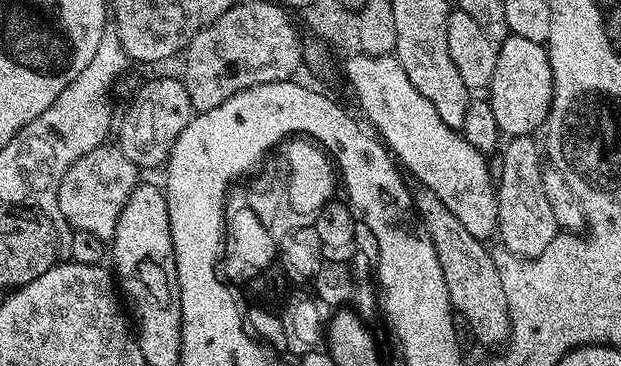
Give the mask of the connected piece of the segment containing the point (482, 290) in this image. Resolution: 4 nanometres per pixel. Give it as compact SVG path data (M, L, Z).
M423 188L417 189L414 194L414 205L416 208L417 214L420 216L420 223L426 228L426 232L430 236L430 240L434 244L434 252L438 252L438 264L442 264L442 276L446 276L446 292L450 296L450 300L452 301L452 309L455 311L457 315L462 319L464 317L464 322L466 325L472 329L472 334L477 338L478 341L481 342L484 346L496 346L492 348L500 348L507 343L508 335L512 333L512 325L510 324L510 312L508 311L508 305L506 304L506 292L502 292L502 280L498 276L498 272L496 271L496 265L494 264L494 260L492 259L492 250L489 249L481 239L475 238L474 236L470 236L470 232L466 232L466 227L460 223L458 220L458 216L454 216L454 212L450 212L450 208L446 208L446 204L442 204L442 200L438 200L438 196L434 196L434 192L432 190L426 190Z

